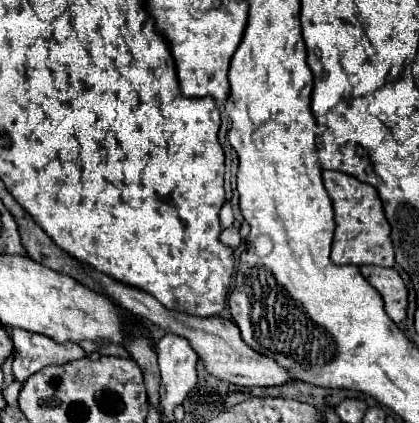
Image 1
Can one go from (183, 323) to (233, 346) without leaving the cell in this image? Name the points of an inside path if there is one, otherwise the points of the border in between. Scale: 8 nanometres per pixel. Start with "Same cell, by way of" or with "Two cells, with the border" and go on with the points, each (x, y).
Same cell, by way of (222, 332)

